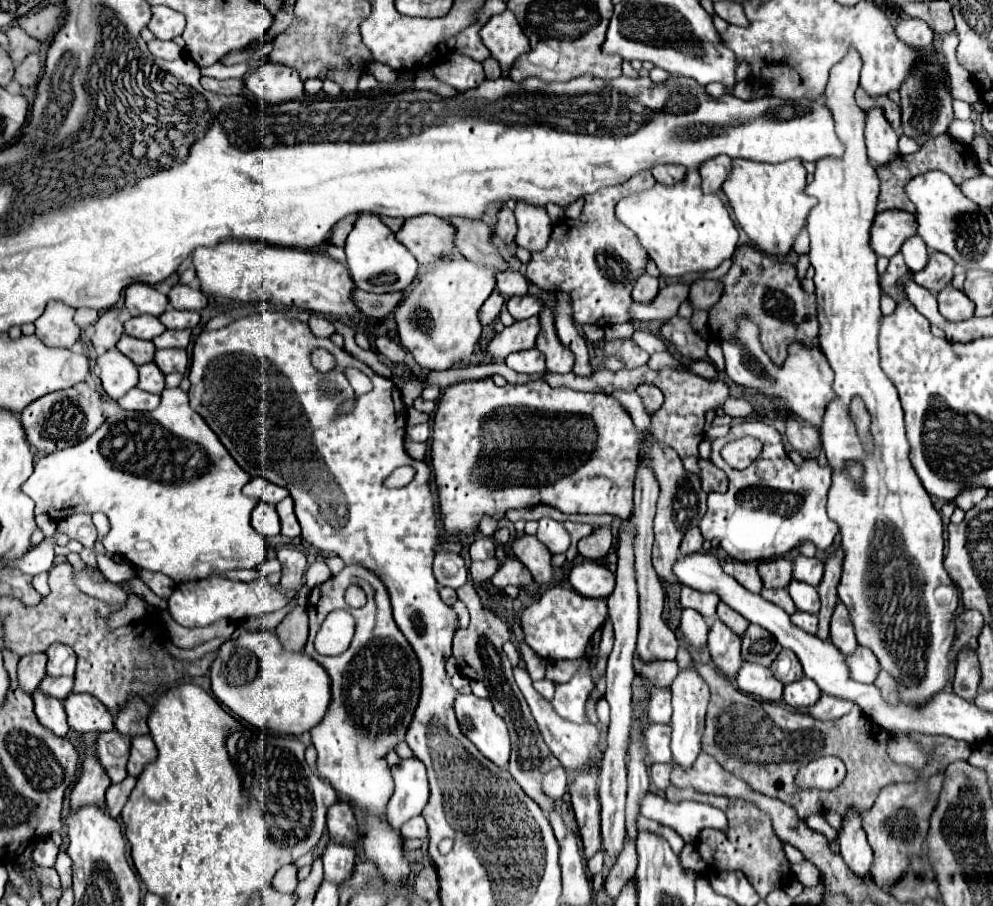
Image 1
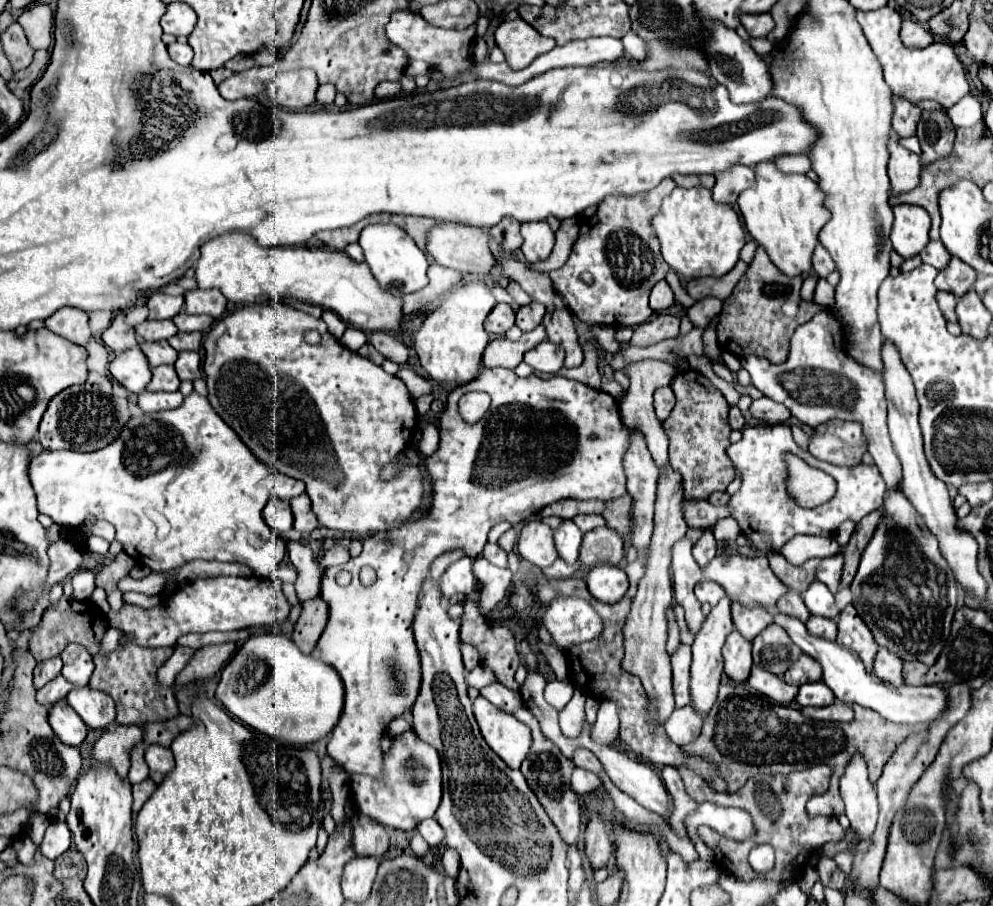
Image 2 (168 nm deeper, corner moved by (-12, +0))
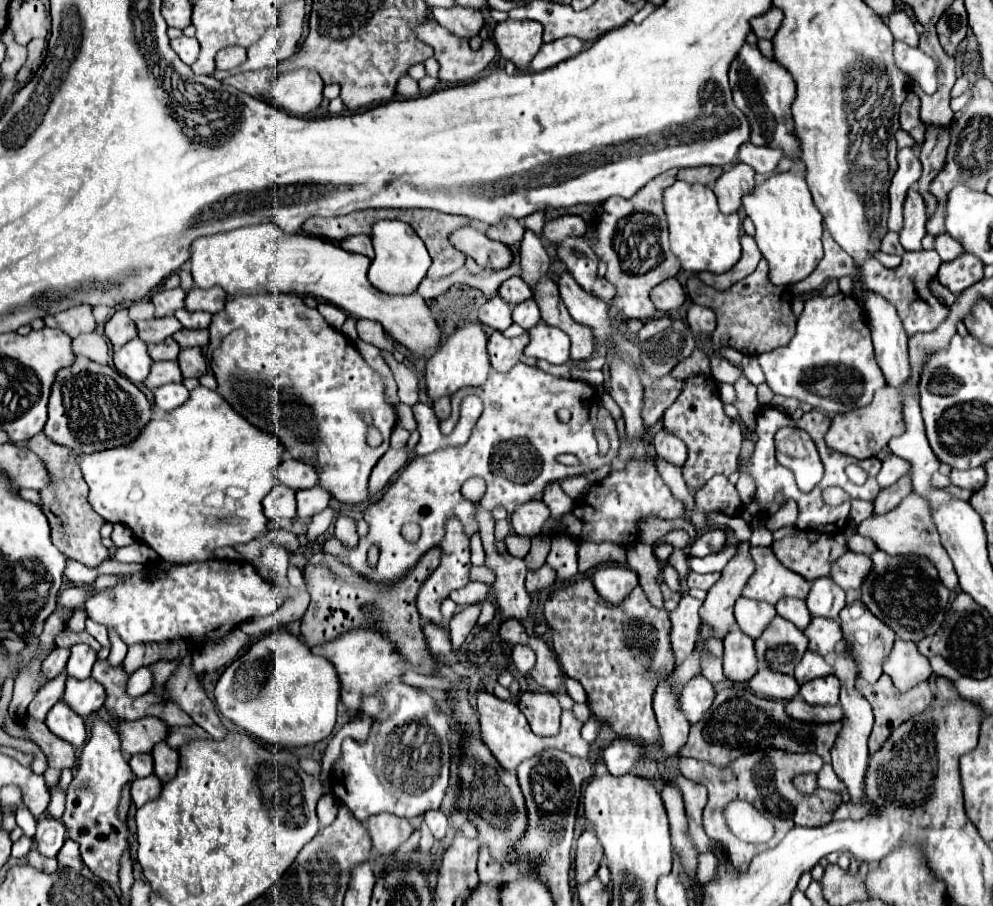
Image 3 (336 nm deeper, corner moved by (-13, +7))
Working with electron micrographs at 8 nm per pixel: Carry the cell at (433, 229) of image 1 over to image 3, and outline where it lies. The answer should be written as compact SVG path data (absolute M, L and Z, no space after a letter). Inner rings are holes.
M463 226L451 234L451 244L465 256L471 256L483 268L507 268L513 262L511 250L495 240L489 240L485 232L475 226Z

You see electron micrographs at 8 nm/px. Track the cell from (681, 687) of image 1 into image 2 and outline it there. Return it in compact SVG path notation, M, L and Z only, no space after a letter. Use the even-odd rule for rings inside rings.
M722 597L722 601L718 601L718 605L712 607L710 615L704 619L702 629L698 631L696 641L692 643L692 681L690 681L690 689L692 689L692 703L696 707L698 713L706 715L718 695L718 685L720 685L720 677L722 677L722 645L726 641L726 637L734 631L734 623L730 617L730 597Z

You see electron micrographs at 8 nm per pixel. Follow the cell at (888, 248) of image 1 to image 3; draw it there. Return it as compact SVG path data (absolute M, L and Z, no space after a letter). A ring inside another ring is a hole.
M909 190L905 204L903 204L903 230L899 232L901 244L905 250L921 250L921 240L927 234L925 222L927 222L927 206L923 202L923 196L917 190Z

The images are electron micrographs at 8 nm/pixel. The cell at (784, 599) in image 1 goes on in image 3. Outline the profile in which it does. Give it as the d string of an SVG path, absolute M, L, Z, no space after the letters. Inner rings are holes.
M781 598L775 604L775 608L777 608L779 616L783 616L789 622L793 622L799 630L805 630L805 626L811 620L811 614L809 614L805 602L799 600L799 598Z

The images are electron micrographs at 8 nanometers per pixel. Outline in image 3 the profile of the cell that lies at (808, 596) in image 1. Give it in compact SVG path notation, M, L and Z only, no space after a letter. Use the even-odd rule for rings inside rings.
M827 576L811 582L811 590L807 596L807 608L811 616L823 618L839 618L839 612L845 608L845 592Z

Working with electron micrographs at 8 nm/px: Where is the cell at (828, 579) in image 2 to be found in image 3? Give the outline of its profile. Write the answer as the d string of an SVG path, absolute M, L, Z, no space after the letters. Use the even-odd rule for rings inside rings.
M845 552L831 564L831 580L845 590L859 588L869 570L871 570L871 558L867 554Z

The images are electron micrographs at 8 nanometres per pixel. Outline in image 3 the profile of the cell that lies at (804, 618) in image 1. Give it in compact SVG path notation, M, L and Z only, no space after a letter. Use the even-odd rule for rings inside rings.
M811 618L809 626L803 630L805 636L809 638L809 650L813 650L819 656L829 658L833 650L841 642L841 628L837 620L831 618Z

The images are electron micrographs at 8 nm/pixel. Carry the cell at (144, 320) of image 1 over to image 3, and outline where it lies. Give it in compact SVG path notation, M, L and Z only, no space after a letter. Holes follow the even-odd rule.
M167 316L167 318L137 320L137 328L139 328L139 338L145 344L157 344L157 342L163 342L165 338L173 336L183 326L179 324L179 320L175 316Z

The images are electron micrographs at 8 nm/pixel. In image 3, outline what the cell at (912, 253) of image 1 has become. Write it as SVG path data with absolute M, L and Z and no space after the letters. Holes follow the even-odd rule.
M939 234L935 238L935 252L941 256L943 262L949 262L949 260L957 258L959 254L963 254L963 248L949 234Z

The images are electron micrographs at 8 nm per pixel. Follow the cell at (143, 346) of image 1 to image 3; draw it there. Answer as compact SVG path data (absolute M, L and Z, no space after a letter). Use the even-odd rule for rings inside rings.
M167 338L159 344L151 344L149 346L149 356L153 360L177 360L177 354L179 354L179 344L173 340L173 338Z

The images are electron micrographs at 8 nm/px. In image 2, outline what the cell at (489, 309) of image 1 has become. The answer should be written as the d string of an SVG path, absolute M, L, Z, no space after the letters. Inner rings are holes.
M506 303L496 305L490 311L490 315L486 317L486 323L484 323L486 331L488 333L494 333L494 335L504 335L512 325L514 325L514 311Z

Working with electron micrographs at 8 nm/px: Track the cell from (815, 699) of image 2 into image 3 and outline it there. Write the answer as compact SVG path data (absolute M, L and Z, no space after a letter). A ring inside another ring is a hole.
M821 676L815 680L809 680L801 686L801 692L805 702L809 704L837 704L839 702L839 680L835 676Z

